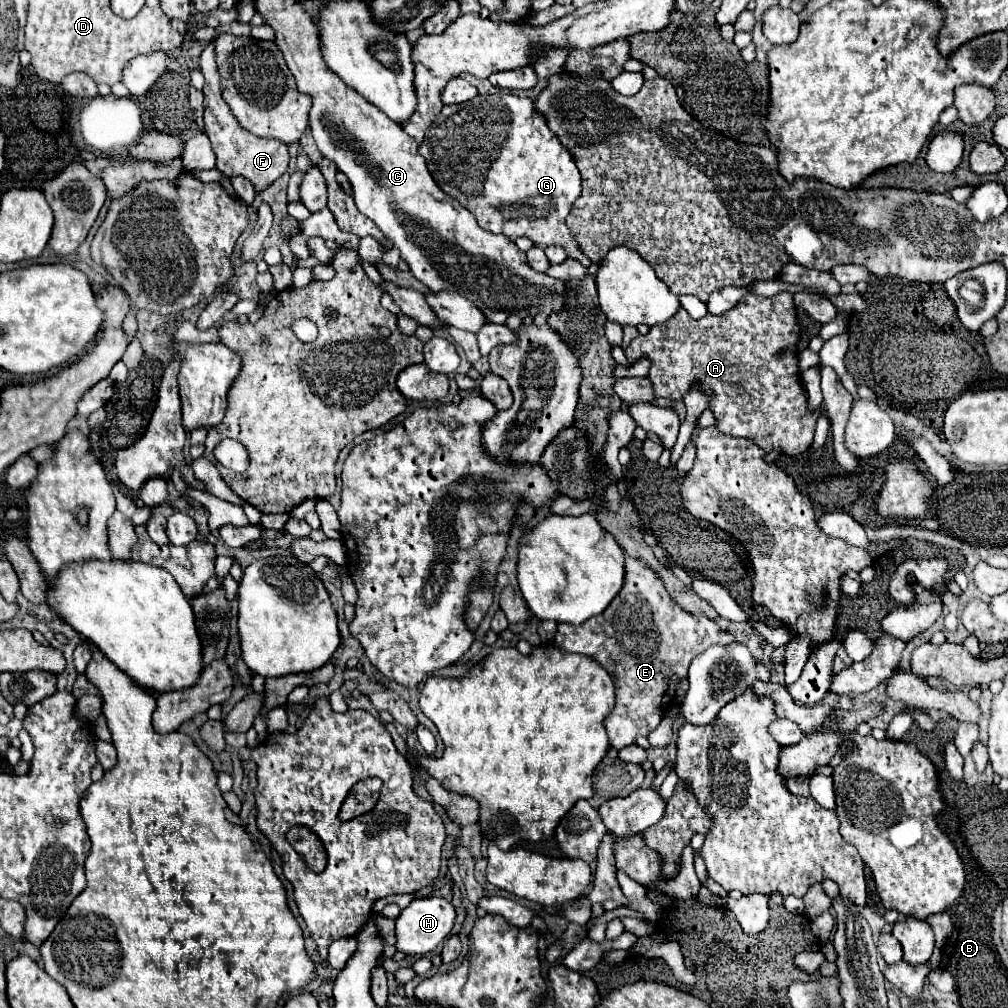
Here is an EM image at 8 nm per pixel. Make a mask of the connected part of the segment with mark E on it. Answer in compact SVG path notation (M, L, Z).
M625 553L625 583L621 587L621 591L617 593L617 597L609 603L609 609L605 609L605 613L595 617L595 623L591 627L593 621L585 621L585 625L559 625L557 633L553 637L553 645L557 645L563 651L571 651L571 653L581 653L581 655L589 655L595 661L599 661L599 665L611 675L613 683L615 683L615 707L613 711L607 715L605 719L605 729L609 735L609 743L611 747L615 747L617 751L623 749L625 745L635 743L635 737L639 735L649 735L649 731L653 731L663 715L665 709L669 707L677 683L679 679L687 677L687 669L689 669L689 661L697 655L703 653L705 647L721 643L733 643L735 637L723 629L719 629L719 625L715 621L711 621L705 615L691 615L687 611L683 611L673 597L669 597L663 579L653 573L653 569L649 565L645 565L645 561L633 559Z

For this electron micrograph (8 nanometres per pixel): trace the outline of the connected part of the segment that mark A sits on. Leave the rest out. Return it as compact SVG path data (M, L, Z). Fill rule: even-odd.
M779 293L775 297L747 295L723 315L707 313L703 319L691 319L685 309L677 309L677 313L663 325L651 327L647 335L637 335L631 345L625 347L625 355L629 365L635 365L643 357L651 361L647 377L653 383L655 399L667 397L671 401L683 401L685 393L697 381L699 389L703 389L709 397L709 409L713 411L717 419L715 427L721 433L747 437L767 453L779 449L781 453L793 457L805 453L811 447L817 417L823 413L821 407L811 411L807 405L807 391L803 389L799 379L799 335L801 333L791 293Z

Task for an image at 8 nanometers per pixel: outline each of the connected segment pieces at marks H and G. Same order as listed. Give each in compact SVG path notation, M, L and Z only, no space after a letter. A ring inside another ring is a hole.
M443 897L415 899L409 907L401 911L395 923L397 923L397 951L405 955L425 955L439 947L445 941L445 937L449 937L455 923L455 907Z
M511 93L477 95L459 105L445 105L425 131L425 141L421 143L419 153L423 155L437 185L471 211L479 227L485 231L503 233L509 241L529 237L535 245L559 245L583 267L591 267L591 261L587 261L581 253L575 237L565 224L573 201L581 195L579 169L569 151L559 143L557 135L549 131L547 119L537 113L535 103L529 97L517 97Z

